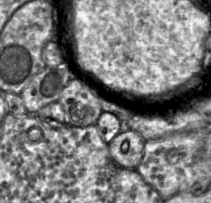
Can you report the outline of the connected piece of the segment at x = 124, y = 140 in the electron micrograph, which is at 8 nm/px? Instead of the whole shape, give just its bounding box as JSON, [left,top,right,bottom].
[108,129,145,169]

